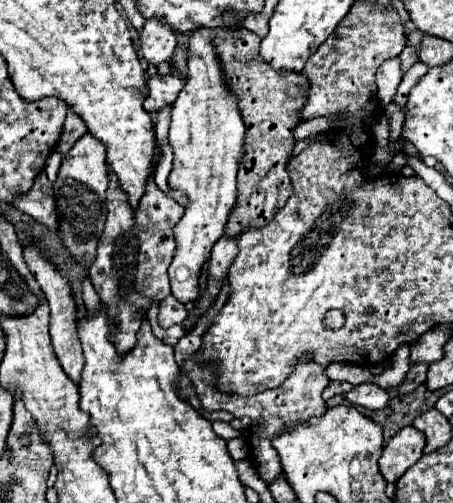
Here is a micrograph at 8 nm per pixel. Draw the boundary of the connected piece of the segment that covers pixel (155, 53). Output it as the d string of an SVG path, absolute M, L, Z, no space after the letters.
M157 17L145 19L145 25L139 31L139 43L141 53L147 63L161 63L169 61L175 47L177 47L177 35L173 33L173 27L163 23Z

